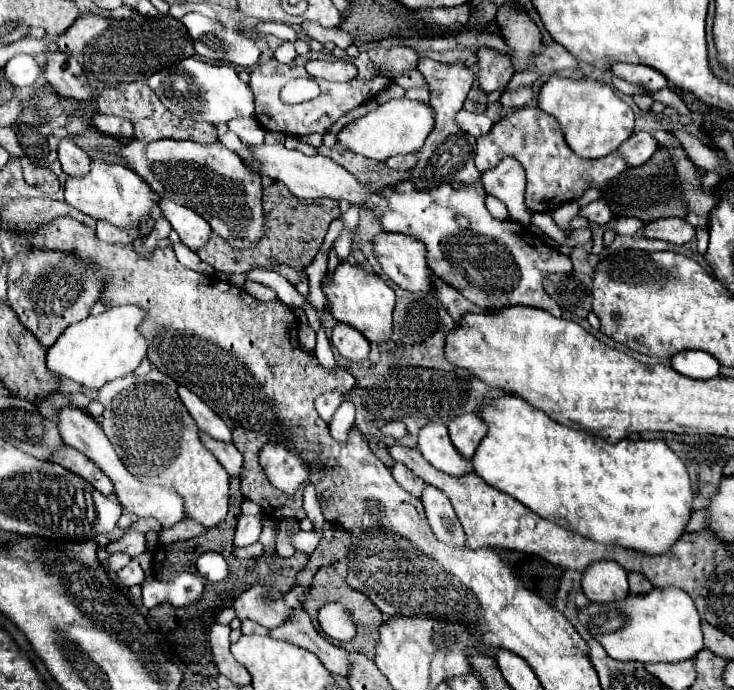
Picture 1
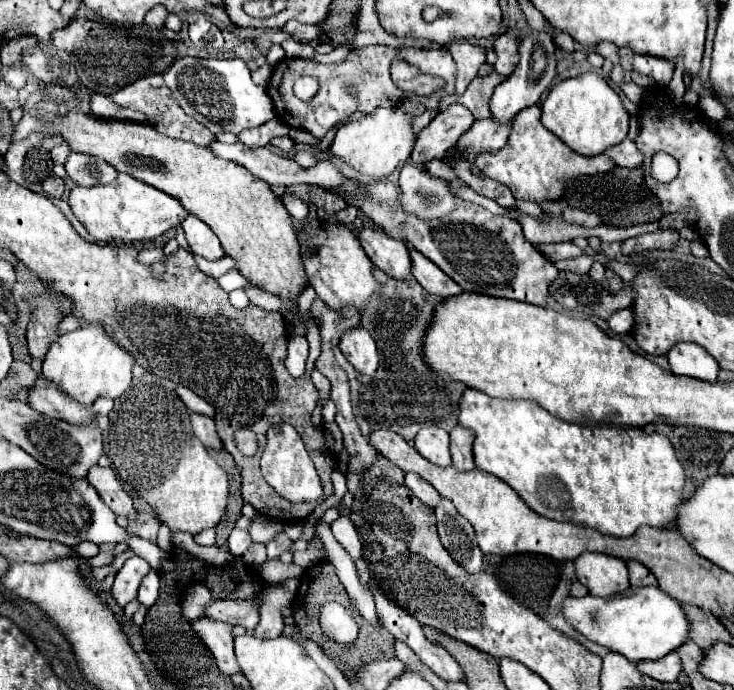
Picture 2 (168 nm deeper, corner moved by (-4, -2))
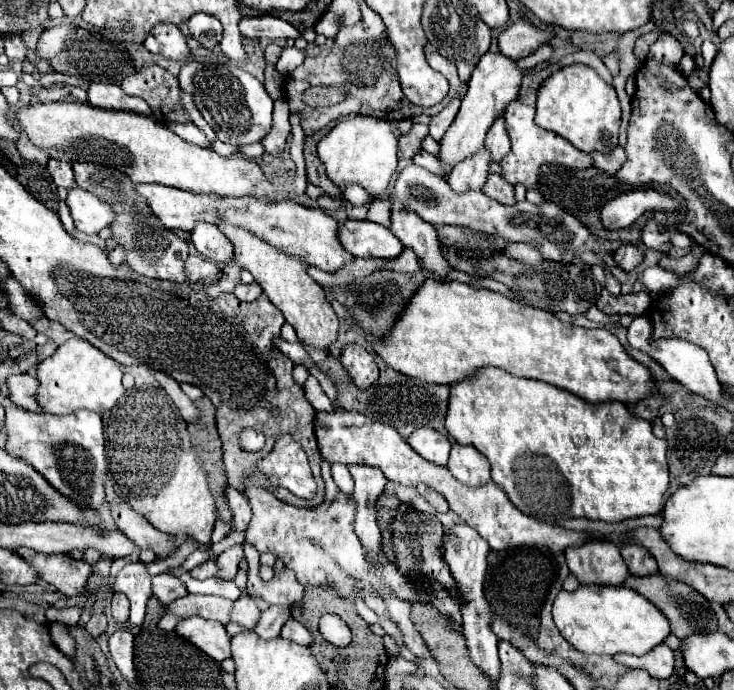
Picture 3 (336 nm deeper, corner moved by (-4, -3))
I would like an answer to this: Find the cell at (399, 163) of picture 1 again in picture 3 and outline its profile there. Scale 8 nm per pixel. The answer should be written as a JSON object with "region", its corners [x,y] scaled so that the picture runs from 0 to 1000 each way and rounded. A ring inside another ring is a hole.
{"region":[[[620,139],[595,168],[590,168],[587,171],[587,180],[584,180],[584,194],[598,206],[601,203],[601,197],[606,194],[606,188],[614,183],[614,177],[617,177],[617,171],[620,171],[620,165],[625,162],[625,151],[628,151],[628,142],[625,139]]]}

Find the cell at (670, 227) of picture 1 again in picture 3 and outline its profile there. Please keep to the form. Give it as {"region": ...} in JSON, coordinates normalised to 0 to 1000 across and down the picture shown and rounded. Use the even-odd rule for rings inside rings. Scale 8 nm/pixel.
{"region":[[[849,354],[849,357],[835,368],[835,377],[838,377],[838,383],[841,383],[843,388],[849,388],[851,394],[857,394],[857,391],[862,391],[862,388],[868,388],[868,386],[873,383],[876,368],[873,368],[873,362],[871,362],[868,357],[862,357],[862,354]]]}

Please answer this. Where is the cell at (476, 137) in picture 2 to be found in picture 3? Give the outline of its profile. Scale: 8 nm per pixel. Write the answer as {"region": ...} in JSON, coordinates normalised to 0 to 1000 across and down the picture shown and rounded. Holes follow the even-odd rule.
{"region":[[[655,214],[644,229],[636,229],[634,235],[625,235],[612,258],[609,267],[620,278],[639,278],[639,275],[655,275],[663,264],[666,252],[666,223],[661,223],[661,214]]]}

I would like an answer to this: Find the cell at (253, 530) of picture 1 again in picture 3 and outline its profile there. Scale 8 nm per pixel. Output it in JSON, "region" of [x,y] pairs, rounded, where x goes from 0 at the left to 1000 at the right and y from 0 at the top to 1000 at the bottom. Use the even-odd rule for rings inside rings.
{"region":[[[317,791],[317,794],[307,797],[307,800],[301,800],[293,809],[293,817],[298,823],[298,832],[293,838],[296,841],[320,841],[328,809],[331,809],[331,791]]]}

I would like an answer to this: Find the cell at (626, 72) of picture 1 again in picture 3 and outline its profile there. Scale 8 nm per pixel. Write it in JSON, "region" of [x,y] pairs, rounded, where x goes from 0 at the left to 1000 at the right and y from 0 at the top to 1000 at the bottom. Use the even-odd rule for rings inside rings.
{"region":[[[901,49],[884,70],[881,84],[895,87],[895,90],[909,90],[909,93],[925,93],[931,81],[931,67],[917,49]]]}

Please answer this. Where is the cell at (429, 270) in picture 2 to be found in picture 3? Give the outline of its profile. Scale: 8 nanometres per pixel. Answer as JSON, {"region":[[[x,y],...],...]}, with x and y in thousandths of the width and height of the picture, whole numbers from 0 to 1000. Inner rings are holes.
{"region":[[[535,293],[533,316],[533,336],[549,351],[549,357],[560,359],[574,374],[579,391],[587,391],[598,406],[609,406],[612,388],[606,386],[609,377],[601,368],[593,328],[554,304],[546,293]]]}

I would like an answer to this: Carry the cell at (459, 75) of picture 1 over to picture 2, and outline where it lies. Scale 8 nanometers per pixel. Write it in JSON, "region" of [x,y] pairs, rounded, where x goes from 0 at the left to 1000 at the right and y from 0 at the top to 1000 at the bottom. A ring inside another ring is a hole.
{"region":[[[617,62],[612,65],[612,77],[623,91],[620,135],[628,138],[636,129],[636,123],[650,112],[653,97],[661,91],[661,71],[636,62]]]}

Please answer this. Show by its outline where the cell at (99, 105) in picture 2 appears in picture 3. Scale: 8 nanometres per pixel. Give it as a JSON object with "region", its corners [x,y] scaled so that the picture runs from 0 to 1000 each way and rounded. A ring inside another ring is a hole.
{"region":[[[124,122],[121,125],[121,148],[132,157],[146,157],[146,159],[176,159],[176,162],[187,162],[187,165],[198,165],[206,168],[206,157],[195,142],[187,139],[176,139],[165,130],[165,125],[159,122]]]}

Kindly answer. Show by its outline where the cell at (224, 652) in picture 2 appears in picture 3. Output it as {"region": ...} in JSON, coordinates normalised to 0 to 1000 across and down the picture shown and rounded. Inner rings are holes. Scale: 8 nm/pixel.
{"region":[[[257,893],[241,904],[238,919],[247,919],[263,936],[277,942],[282,951],[287,951],[296,959],[304,959],[309,951],[315,951],[312,942],[315,925],[309,922],[307,907],[301,901],[279,899],[274,893]]]}

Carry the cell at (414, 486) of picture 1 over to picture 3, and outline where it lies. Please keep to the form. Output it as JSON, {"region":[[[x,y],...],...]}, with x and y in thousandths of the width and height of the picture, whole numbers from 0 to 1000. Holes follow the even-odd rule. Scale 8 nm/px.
{"region":[[[571,701],[571,704],[568,704],[568,713],[571,713],[595,742],[609,742],[609,739],[612,739],[609,725],[606,725],[598,713],[593,713],[590,707],[584,707],[584,704],[579,704],[579,701]]]}

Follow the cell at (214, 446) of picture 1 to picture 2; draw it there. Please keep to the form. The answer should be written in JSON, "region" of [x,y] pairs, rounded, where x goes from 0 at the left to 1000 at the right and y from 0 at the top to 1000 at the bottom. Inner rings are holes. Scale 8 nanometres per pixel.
{"region":[[[260,599],[260,616],[263,616],[263,628],[274,636],[274,642],[285,651],[293,651],[293,654],[301,654],[307,651],[304,648],[304,639],[298,636],[296,625],[293,625],[293,610],[285,607],[285,604],[274,604],[268,599]]]}

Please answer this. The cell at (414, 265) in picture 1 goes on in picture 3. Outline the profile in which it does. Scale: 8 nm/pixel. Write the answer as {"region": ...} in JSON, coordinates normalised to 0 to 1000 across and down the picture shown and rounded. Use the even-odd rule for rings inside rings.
{"region":[[[503,319],[465,322],[459,345],[465,357],[486,374],[541,374],[549,362],[549,354],[530,330]]]}

